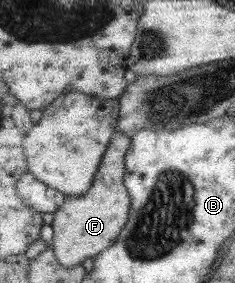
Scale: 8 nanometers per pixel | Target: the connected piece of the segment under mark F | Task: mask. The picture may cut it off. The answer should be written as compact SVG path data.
M118 132L112 138L111 143L92 185L92 190L82 197L67 197L66 203L55 213L53 223L55 238L50 247L53 248L55 256L64 267L76 267L81 263L90 265L103 251L116 243L120 232L124 229L126 215L128 215L128 195L127 191L124 191L124 170L126 169L126 151L130 146L130 136Z

